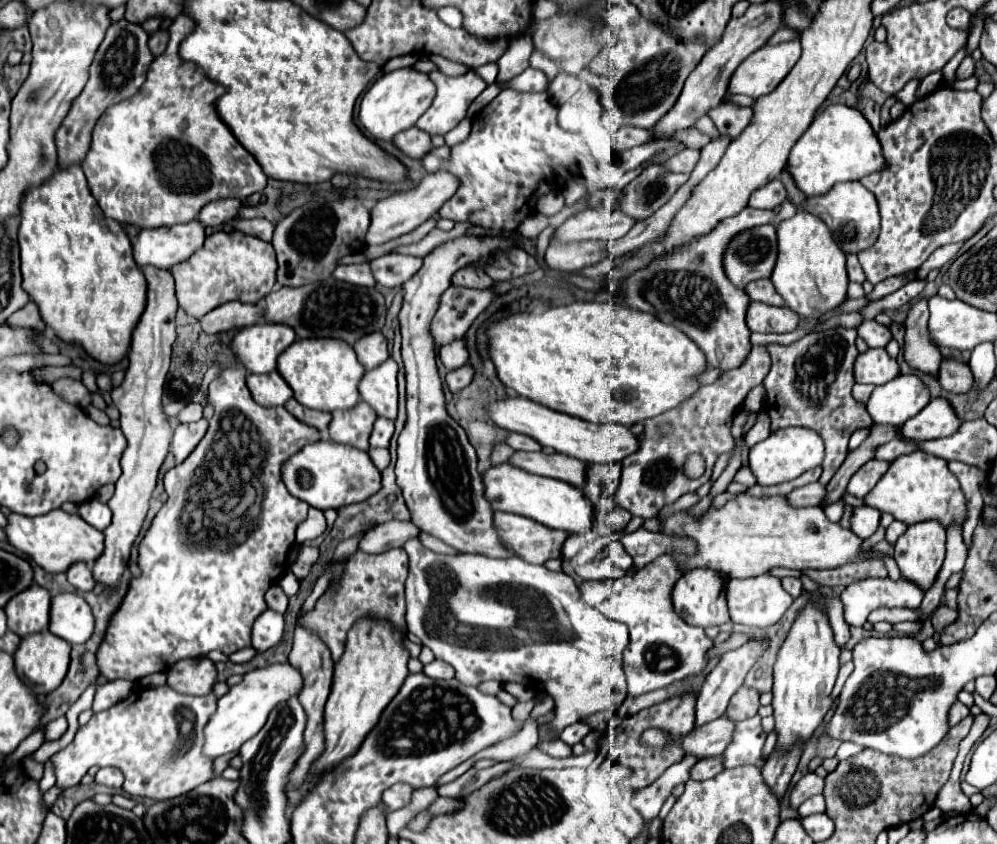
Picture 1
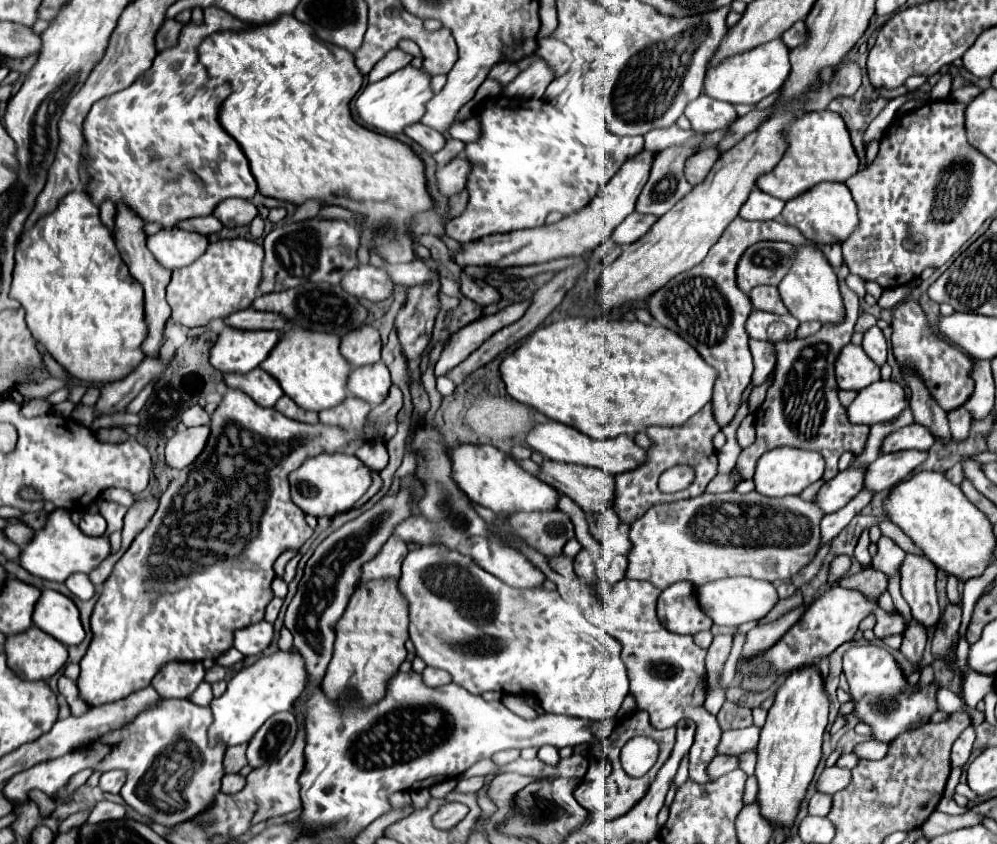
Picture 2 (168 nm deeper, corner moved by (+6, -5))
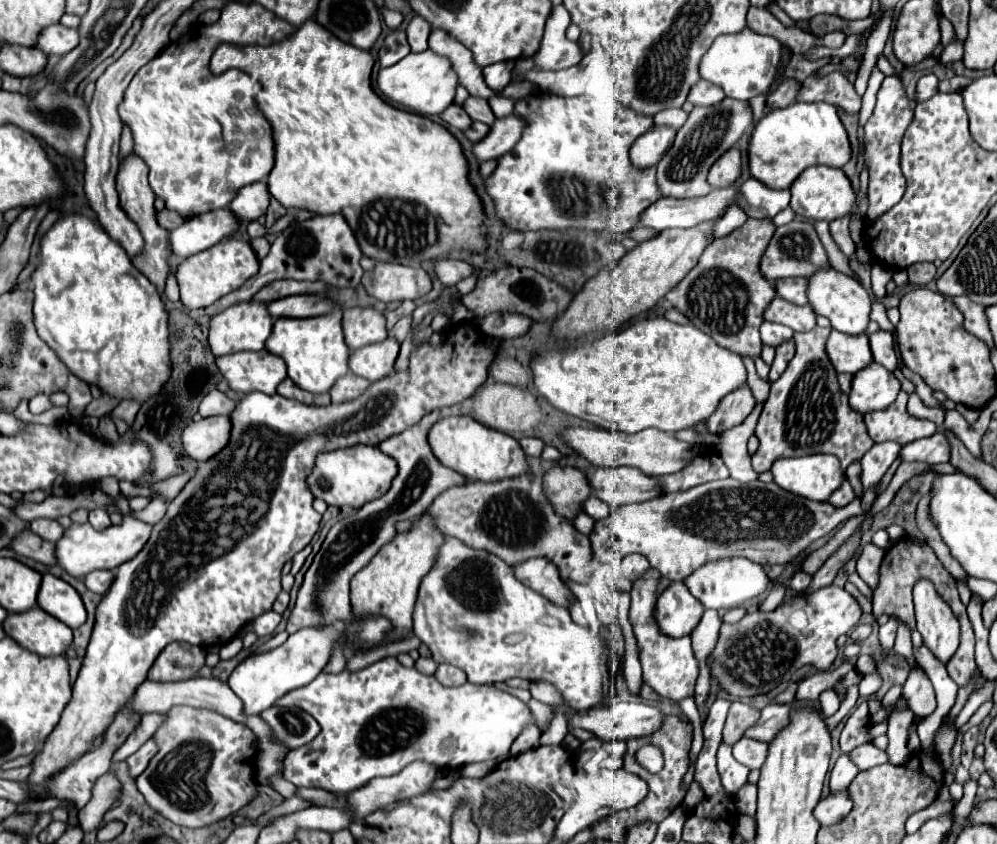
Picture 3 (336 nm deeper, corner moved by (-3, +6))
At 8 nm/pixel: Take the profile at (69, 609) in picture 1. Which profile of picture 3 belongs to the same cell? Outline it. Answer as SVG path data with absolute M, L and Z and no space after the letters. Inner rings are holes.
M43 573L41 587L37 593L37 605L49 615L69 625L71 629L81 627L87 619L79 593L69 583L51 573Z

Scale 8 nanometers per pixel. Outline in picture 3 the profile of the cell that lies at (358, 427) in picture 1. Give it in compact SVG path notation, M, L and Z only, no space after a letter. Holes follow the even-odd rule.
M347 373L347 375L339 377L339 381L335 381L329 395L331 395L333 403L345 403L345 401L351 401L351 399L363 395L363 391L367 387L369 387L369 381L353 375L353 373Z

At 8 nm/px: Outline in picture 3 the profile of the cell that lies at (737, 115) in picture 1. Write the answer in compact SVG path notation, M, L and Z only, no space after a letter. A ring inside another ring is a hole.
M701 79L701 81L697 81L697 83L691 87L691 93L687 95L687 101L691 101L693 105L707 107L707 105L719 103L723 97L725 97L723 89L719 89L717 85L711 85L709 81Z

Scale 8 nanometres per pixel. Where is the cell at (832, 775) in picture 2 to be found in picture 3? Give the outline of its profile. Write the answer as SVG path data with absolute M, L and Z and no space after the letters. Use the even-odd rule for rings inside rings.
M865 743L861 747L857 747L855 751L849 753L849 757L855 761L855 765L861 769L861 771L867 771L871 767L877 767L877 765L883 765L889 761L887 757L887 751L881 751L877 749L875 745L871 743Z

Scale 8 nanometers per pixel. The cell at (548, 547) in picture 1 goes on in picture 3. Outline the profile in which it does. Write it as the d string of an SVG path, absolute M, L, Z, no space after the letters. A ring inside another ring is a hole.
M557 465L549 469L543 477L543 485L555 511L567 519L575 519L575 515L583 509L583 501L593 493L587 475L575 467Z

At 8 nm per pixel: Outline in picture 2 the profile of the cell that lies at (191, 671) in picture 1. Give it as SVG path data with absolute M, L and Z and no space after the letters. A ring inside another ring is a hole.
M170 662L154 676L152 686L160 692L160 698L188 698L204 682L204 676L202 662Z

